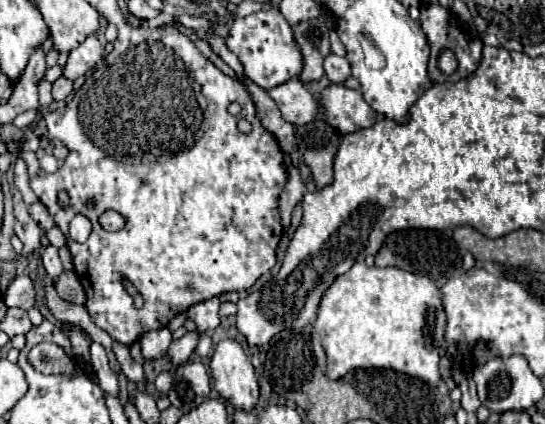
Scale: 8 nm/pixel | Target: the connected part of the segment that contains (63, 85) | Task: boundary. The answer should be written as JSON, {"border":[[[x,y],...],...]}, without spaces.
{"border":[[[59,78],[53,82],[53,100],[65,100],[73,90],[73,82],[67,78]]]}

